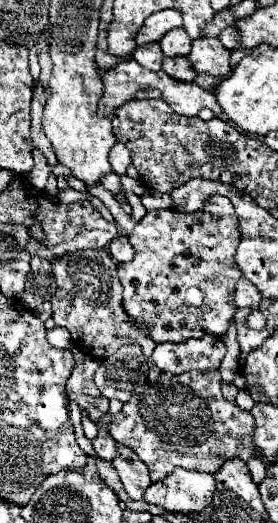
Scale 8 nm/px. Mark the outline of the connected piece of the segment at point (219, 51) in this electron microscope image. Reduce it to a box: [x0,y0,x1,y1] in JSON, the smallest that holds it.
[189,38,233,80]

